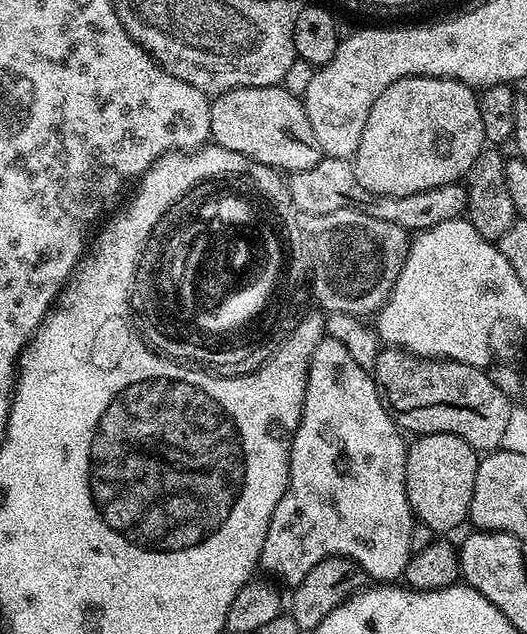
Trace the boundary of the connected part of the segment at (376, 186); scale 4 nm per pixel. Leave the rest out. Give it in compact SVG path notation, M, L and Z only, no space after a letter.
M402 78L393 84L389 84L389 88L385 88L385 92L381 92L381 96L377 96L377 100L369 112L369 120L365 120L365 128L361 132L361 144L353 155L355 175L357 180L361 180L364 188L374 194L397 196L398 198L401 196L413 196L413 192L425 192L438 186L450 186L466 179L471 172L471 165L477 161L484 149L485 139L483 125L481 124L479 94L472 87L465 85L464 82L458 82L456 78Z

